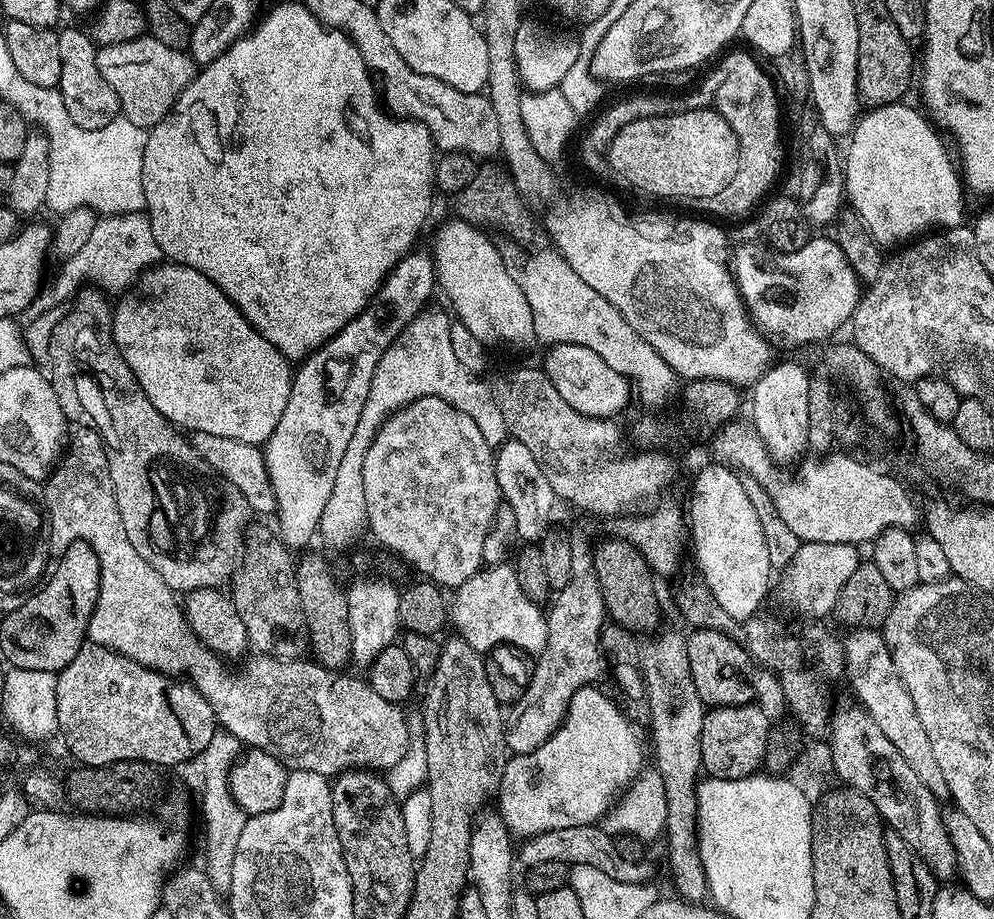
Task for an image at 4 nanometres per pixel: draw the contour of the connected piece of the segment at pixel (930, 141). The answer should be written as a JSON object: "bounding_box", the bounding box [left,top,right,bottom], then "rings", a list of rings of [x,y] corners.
{"bounding_box":[842,106,965,246],"rings":[[[889,106],[865,111],[850,133],[852,141],[848,144],[848,153],[845,151],[842,156],[847,203],[853,212],[860,215],[866,230],[881,246],[900,246],[933,230],[958,228],[965,223],[964,194],[960,190],[962,176],[953,157],[952,160],[948,157],[940,141],[941,133],[933,127],[923,111],[915,112],[912,108],[904,107]]]}

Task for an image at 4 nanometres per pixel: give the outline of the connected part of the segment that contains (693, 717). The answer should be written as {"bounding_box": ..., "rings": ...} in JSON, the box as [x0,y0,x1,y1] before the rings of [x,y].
{"bounding_box":[638,632,708,903],"rings":[[[672,632],[658,644],[645,645],[638,657],[648,699],[648,726],[652,730],[654,756],[660,787],[666,793],[664,839],[668,846],[668,866],[674,876],[675,892],[689,903],[703,903],[708,896],[708,879],[702,866],[697,818],[697,786],[703,769],[701,732],[706,705],[698,698],[682,636]]]}

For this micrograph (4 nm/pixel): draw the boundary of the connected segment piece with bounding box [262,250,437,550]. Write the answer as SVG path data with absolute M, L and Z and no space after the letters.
M427 251L409 252L392 267L392 273L371 302L337 336L304 357L295 369L286 410L282 410L274 434L270 434L262 448L268 477L274 486L275 515L280 516L278 535L288 549L304 548L317 535L342 454L346 454L346 446L354 438L354 426L362 418L374 370L406 325L425 311L424 303L436 287L431 255Z

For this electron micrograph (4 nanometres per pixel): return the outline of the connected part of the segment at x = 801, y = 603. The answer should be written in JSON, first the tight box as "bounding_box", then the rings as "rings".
{"bounding_box":[779,542,862,618],"rings":[[[834,542],[801,543],[800,549],[788,565],[779,573],[780,596],[788,608],[796,612],[812,612],[813,617],[824,618],[831,613],[842,586],[846,586],[850,574],[862,561],[857,545]]]}

